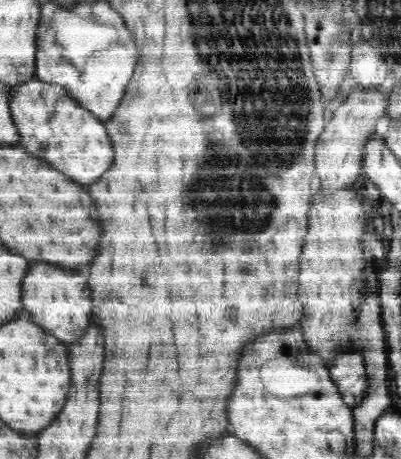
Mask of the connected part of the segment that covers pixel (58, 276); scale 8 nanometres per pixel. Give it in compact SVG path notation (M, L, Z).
M33 262L23 280L23 312L63 343L76 342L83 338L92 322L92 293L88 276L87 270L68 270Z

